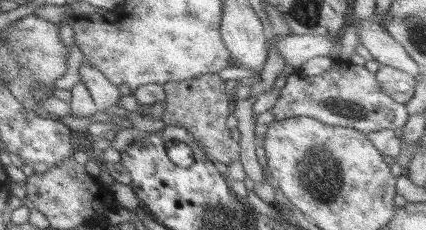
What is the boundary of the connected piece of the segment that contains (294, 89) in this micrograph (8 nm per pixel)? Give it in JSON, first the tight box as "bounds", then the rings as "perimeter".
{"bounds":[256,60,409,134],"perimeter":[[[337,60],[331,70],[324,72],[321,76],[309,76],[301,71],[290,75],[287,83],[281,91],[278,103],[270,110],[256,116],[257,124],[271,124],[285,121],[294,117],[310,117],[330,126],[350,127],[358,129],[363,133],[371,134],[375,131],[393,130],[402,128],[409,121],[409,111],[402,103],[395,102],[391,95],[379,82],[378,73],[367,70],[365,65],[353,64],[353,62]]]}

